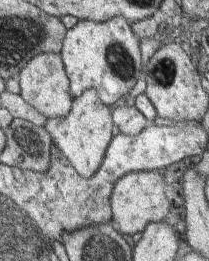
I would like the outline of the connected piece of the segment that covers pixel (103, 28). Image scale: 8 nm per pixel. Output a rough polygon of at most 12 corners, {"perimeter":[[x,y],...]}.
{"perimeter":[[124,17],[79,20],[62,61],[75,98],[96,89],[108,106],[144,71]]}

